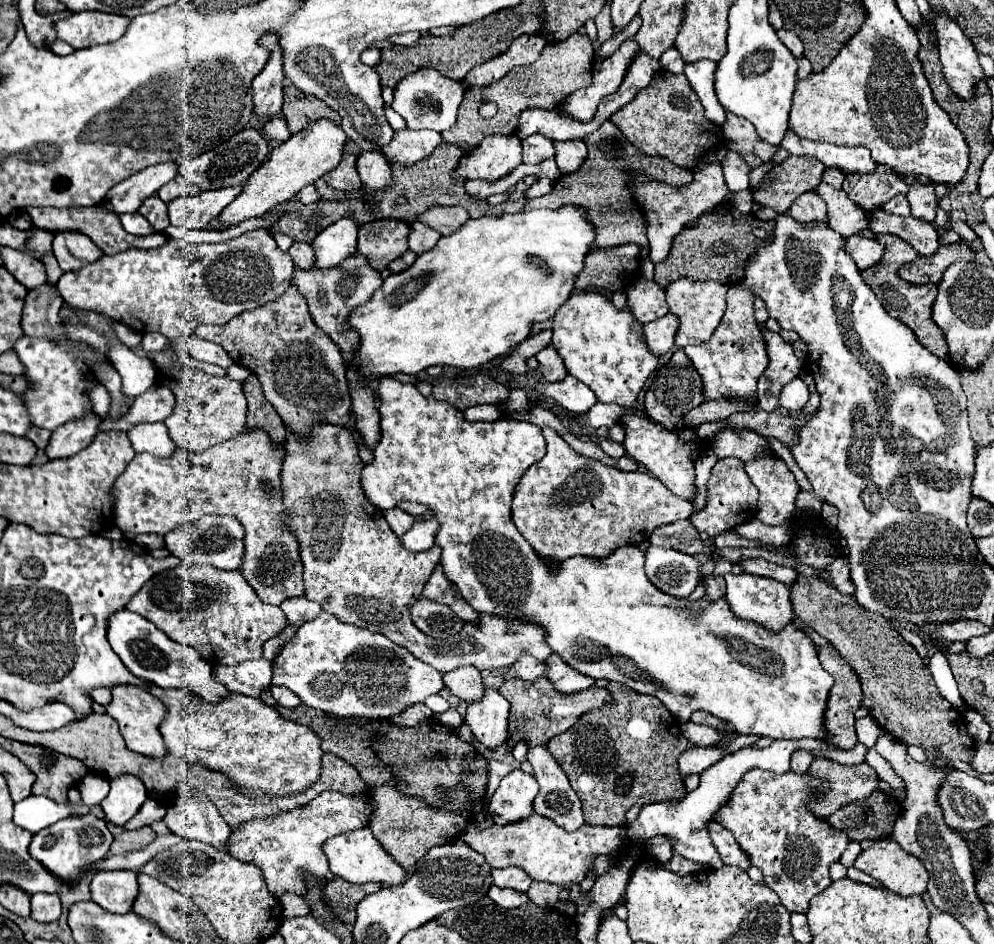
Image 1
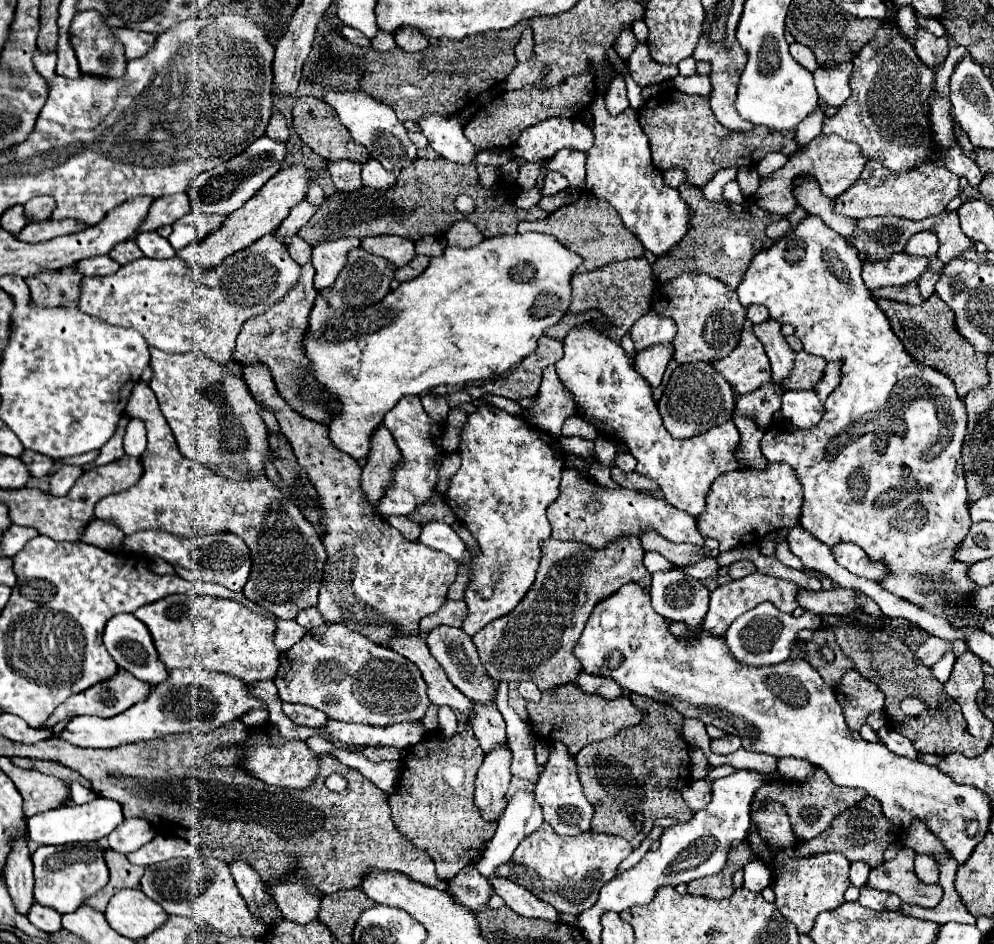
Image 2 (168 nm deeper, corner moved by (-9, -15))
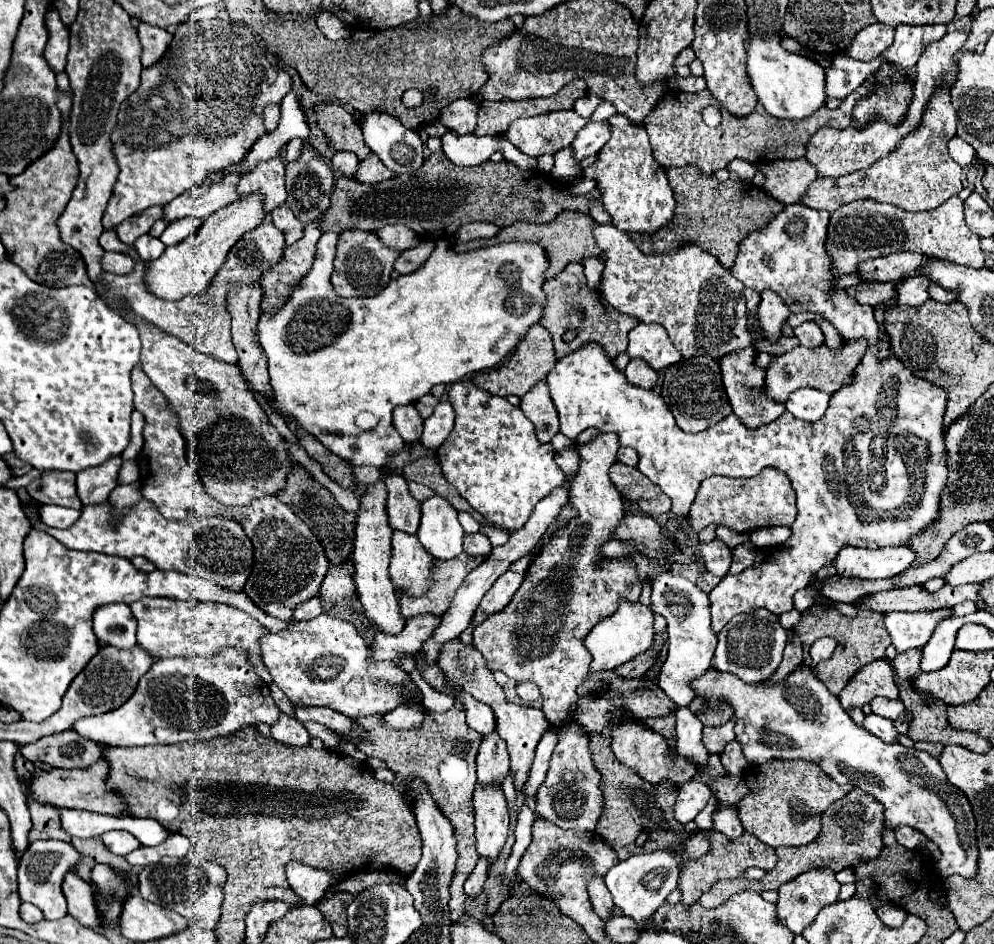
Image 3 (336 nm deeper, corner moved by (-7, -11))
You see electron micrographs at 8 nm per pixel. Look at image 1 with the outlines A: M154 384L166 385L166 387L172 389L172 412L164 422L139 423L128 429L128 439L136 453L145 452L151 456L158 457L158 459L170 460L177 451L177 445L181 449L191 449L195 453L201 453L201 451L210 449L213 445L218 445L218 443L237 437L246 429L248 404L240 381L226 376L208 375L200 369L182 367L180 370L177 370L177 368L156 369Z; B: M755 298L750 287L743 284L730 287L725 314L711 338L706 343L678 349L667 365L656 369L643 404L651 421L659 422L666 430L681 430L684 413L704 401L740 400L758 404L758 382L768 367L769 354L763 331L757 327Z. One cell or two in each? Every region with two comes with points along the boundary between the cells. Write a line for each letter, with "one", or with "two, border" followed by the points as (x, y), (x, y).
A: two, border (164, 421), (168, 434), (177, 444)
B: two, border (682, 349), (699, 376), (701, 393), (704, 400)

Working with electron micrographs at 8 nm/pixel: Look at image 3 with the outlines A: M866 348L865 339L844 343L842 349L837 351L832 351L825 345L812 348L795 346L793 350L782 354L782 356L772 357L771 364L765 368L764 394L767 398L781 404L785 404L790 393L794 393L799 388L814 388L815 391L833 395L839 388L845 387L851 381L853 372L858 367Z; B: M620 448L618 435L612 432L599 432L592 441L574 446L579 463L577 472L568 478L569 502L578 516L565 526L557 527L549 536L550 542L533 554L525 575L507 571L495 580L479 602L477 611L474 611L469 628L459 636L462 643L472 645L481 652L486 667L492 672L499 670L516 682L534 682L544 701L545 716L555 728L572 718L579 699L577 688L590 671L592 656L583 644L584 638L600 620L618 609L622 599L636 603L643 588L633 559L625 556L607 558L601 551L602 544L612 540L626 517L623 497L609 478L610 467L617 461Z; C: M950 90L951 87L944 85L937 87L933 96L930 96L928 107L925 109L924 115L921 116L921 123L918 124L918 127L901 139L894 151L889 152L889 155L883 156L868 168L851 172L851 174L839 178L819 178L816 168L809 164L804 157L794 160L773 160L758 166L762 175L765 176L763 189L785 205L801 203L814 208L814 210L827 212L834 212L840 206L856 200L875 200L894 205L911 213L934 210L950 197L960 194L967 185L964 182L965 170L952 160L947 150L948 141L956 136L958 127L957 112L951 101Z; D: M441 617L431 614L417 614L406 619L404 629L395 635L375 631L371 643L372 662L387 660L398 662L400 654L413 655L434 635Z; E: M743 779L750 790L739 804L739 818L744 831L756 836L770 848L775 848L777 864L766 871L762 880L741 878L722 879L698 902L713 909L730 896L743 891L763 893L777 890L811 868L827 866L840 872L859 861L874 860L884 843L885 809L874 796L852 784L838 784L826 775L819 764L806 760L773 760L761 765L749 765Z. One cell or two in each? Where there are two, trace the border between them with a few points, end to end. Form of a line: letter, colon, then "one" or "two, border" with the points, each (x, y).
A: one
B: two, border (525, 575), (509, 602), (498, 611), (488, 615), (472, 631), (472, 644)
C: two, border (818, 178), (807, 187), (805, 194), (800, 199), (801, 202)
D: one
E: two, border (854, 787), (821, 814), (820, 831), (814, 839), (803, 845), (775, 849)

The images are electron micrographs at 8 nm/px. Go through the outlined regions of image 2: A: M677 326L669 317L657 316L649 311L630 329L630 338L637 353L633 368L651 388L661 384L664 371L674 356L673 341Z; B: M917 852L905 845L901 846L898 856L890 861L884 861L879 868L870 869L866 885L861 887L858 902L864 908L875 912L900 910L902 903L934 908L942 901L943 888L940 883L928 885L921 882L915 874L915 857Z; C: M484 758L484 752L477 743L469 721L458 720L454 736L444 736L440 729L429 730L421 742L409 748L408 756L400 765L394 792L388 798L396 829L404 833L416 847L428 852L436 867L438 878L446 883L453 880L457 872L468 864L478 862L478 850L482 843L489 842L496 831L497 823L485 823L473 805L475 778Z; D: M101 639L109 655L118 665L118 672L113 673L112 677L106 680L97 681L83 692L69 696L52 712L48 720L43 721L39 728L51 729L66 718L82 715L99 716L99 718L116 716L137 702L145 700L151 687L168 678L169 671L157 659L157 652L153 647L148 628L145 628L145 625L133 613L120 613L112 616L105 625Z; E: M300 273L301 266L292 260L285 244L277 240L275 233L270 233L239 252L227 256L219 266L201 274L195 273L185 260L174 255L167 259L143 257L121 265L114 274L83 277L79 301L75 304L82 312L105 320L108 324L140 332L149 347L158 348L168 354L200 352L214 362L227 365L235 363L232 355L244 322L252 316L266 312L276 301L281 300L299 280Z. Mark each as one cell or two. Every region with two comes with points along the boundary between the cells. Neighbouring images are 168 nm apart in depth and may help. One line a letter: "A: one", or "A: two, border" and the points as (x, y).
A: two, border (671, 346), (655, 344), (637, 352)
B: two, border (865, 885), (876, 890), (893, 893), (903, 902)
C: one
D: two, border (118, 669), (120, 667), (126, 669), (151, 686)
E: one

